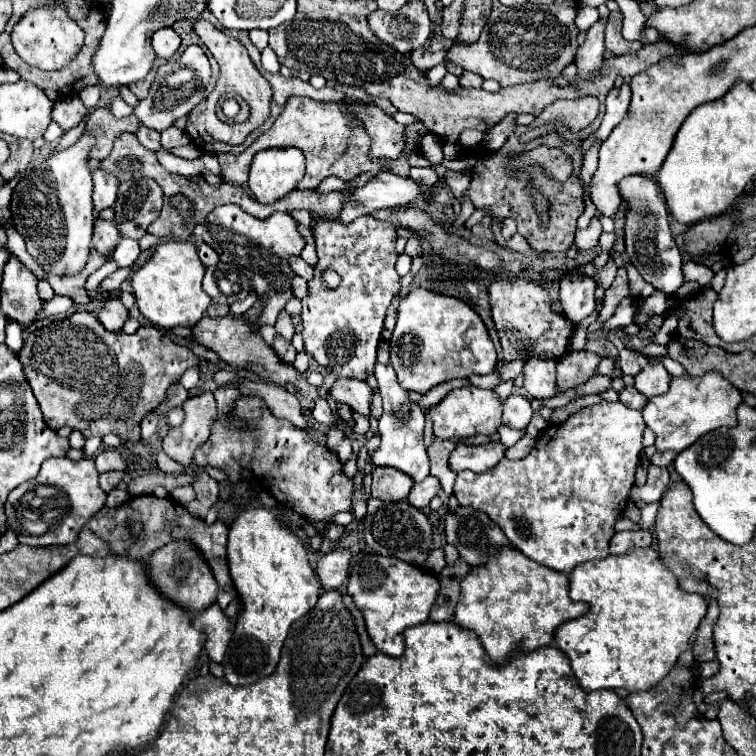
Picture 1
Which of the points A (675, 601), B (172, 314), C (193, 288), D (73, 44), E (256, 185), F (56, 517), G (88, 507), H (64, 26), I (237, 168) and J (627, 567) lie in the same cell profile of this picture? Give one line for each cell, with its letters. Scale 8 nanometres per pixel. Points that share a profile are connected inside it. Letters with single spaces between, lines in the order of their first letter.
A J
B C
D H
E
F G
I

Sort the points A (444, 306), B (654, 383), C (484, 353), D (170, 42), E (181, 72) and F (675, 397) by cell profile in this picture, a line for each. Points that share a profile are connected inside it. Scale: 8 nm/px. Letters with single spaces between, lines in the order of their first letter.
A C
B
D
E
F

